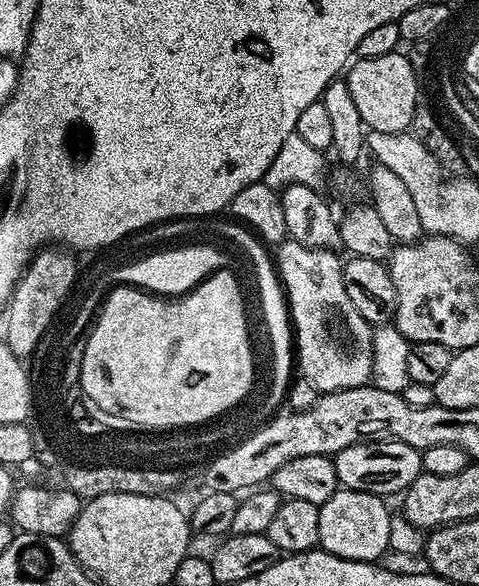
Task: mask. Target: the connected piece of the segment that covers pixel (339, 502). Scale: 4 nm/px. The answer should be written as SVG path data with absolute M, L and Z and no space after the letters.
M339 487L327 503L319 507L318 546L325 552L348 561L380 562L384 553L390 552L391 510L382 498L367 491Z

